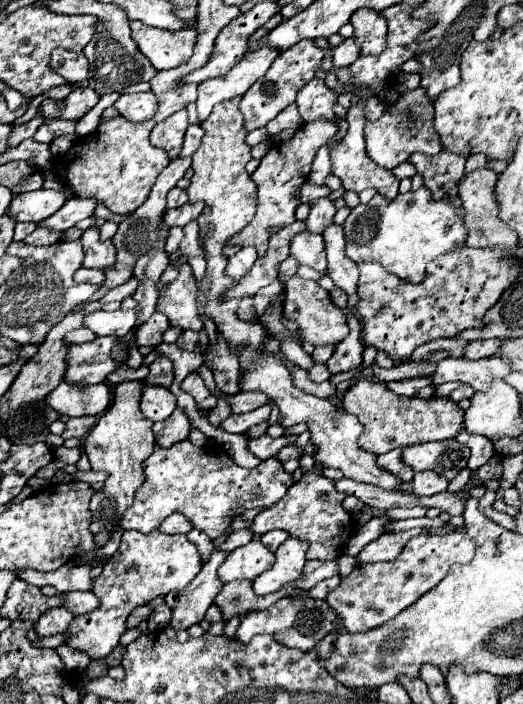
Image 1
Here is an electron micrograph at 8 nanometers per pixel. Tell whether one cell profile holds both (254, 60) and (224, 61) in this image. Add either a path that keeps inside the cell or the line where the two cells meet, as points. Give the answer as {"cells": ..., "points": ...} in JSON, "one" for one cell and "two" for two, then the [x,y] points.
{"cells":"two","points":[[196,86],[207,81],[207,79],[226,75],[243,59],[245,53],[252,47]]}

